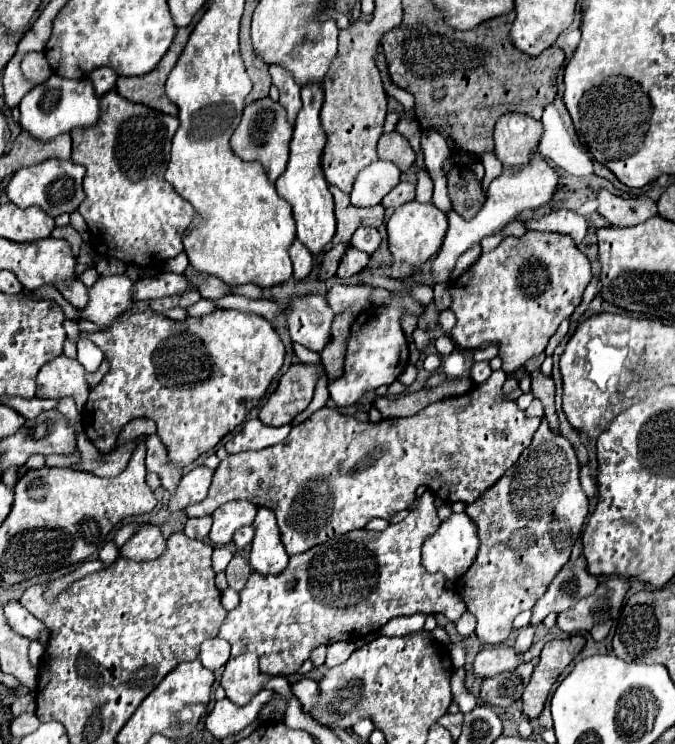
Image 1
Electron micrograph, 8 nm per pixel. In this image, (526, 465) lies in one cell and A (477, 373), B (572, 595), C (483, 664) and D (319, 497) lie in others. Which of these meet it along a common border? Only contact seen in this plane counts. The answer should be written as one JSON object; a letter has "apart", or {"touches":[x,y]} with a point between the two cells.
{"A":"apart","B":{"touches":[548,585]},"C":{"touches":[495,645]},"D":{"touches":[512,466]}}

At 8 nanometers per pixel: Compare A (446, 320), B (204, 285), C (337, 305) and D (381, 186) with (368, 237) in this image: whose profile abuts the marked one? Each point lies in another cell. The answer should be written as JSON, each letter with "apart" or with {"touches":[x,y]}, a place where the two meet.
{"A":"apart","B":"apart","C":"apart","D":"apart"}

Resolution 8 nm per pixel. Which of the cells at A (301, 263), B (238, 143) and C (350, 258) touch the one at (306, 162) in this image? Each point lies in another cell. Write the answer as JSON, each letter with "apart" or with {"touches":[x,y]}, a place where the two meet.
{"A":{"touches":[304,244]},"B":{"touches":[288,156]},"C":"apart"}

